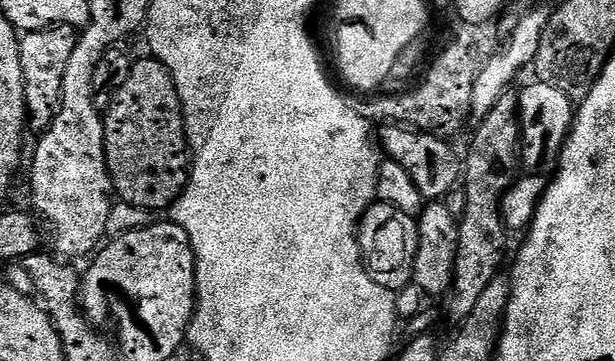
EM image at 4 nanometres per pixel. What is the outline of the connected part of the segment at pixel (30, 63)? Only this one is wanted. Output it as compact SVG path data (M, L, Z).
M46 27L40 31L28 31L20 38L21 73L25 85L27 118L30 130L42 133L51 126L55 114L61 105L61 81L65 77L65 68L69 66L69 57L75 48L77 31L74 27Z

